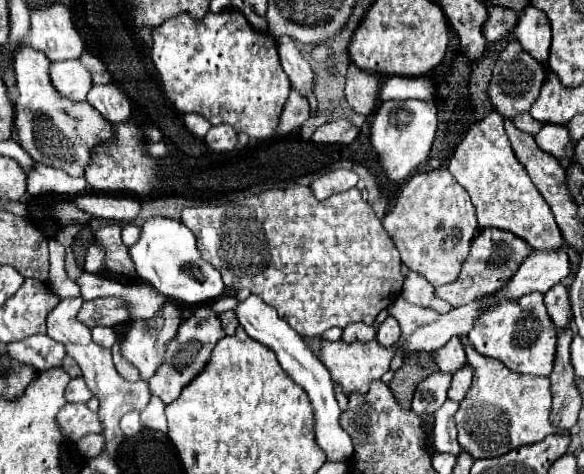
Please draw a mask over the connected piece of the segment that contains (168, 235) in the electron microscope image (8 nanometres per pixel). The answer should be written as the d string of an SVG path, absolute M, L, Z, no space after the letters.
M148 218L140 228L140 240L130 246L128 252L136 266L136 274L168 298L180 300L184 304L204 304L222 294L220 272L212 264L204 262L200 250L196 248L196 236L184 222L176 218Z

